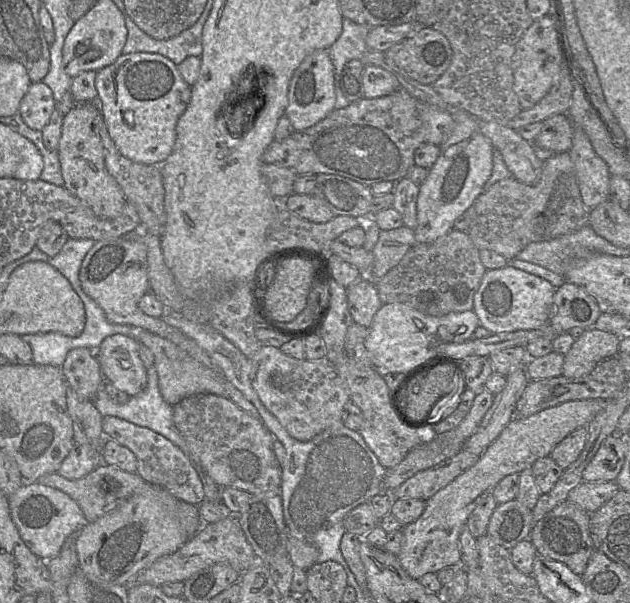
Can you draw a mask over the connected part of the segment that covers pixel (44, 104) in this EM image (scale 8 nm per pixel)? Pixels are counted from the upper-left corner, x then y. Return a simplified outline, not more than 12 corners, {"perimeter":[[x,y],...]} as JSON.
{"perimeter":[[32,83],[21,101],[25,124],[41,131],[56,108],[52,90]]}

